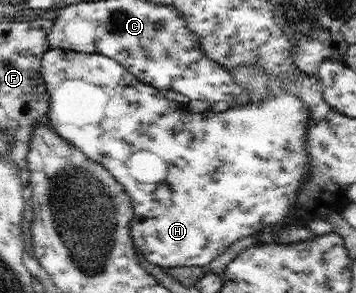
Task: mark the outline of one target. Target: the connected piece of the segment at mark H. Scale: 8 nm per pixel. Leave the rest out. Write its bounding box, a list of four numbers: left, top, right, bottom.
[40,49,311,268]

